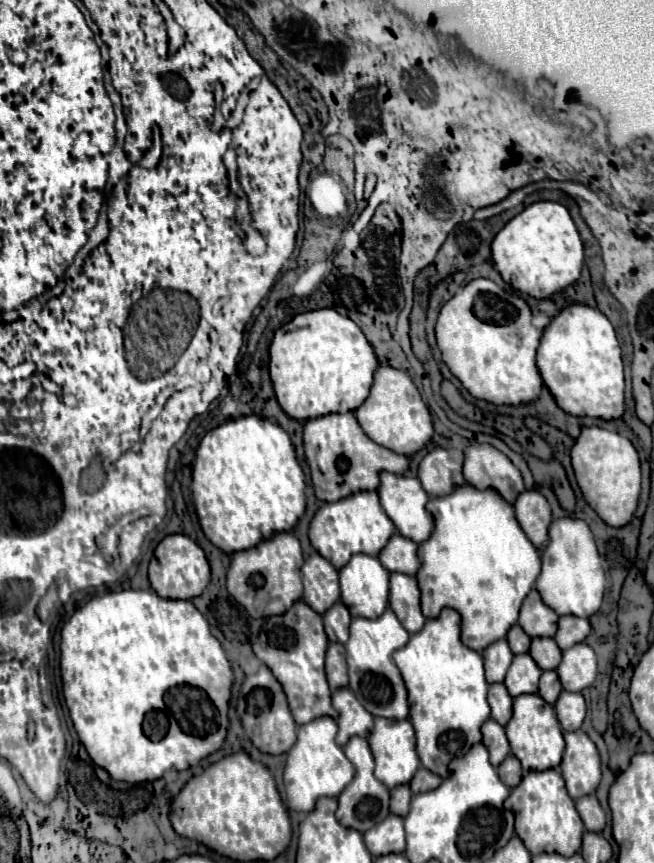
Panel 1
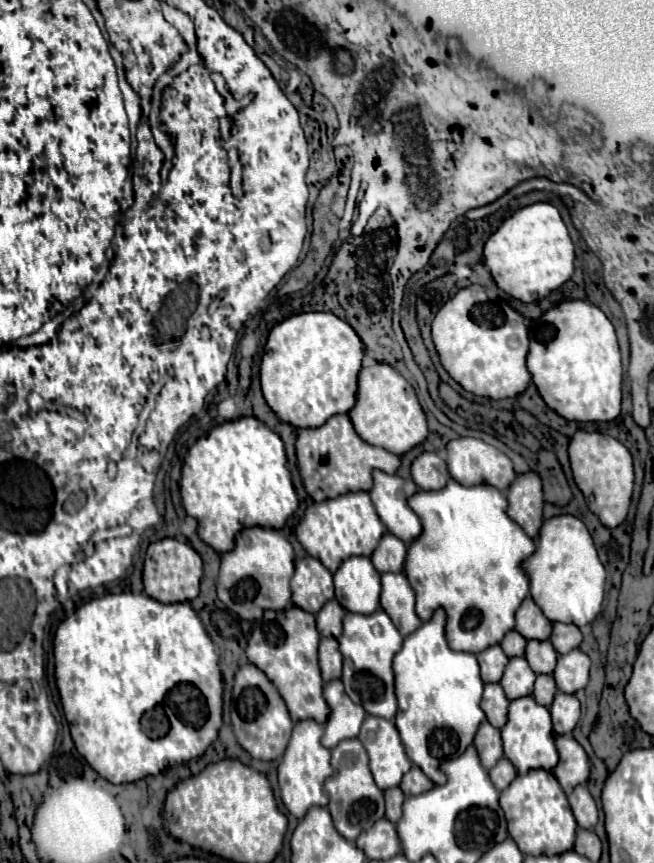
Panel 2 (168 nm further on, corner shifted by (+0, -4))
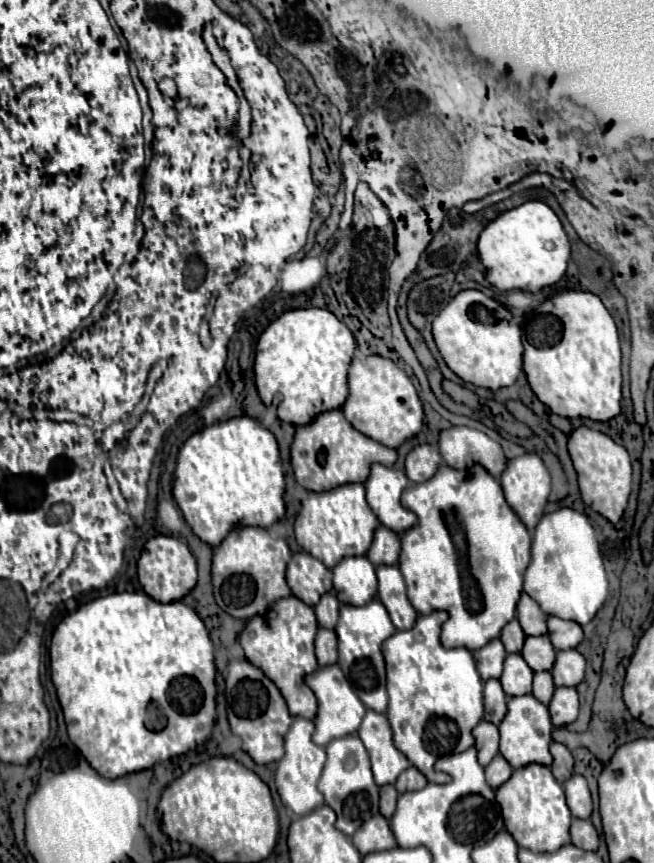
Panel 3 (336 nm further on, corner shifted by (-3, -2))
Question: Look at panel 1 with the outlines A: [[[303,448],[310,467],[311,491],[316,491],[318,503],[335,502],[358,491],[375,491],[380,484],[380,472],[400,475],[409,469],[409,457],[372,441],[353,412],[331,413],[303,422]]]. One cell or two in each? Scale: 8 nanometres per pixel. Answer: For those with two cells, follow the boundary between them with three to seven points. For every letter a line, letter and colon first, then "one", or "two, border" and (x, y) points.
A: one

